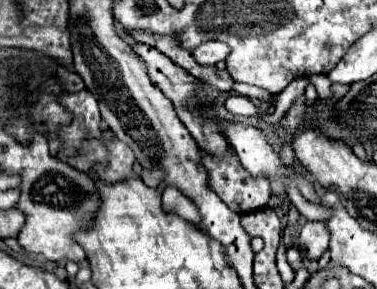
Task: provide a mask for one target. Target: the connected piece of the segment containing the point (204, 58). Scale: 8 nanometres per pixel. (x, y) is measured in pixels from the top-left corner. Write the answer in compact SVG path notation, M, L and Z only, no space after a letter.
M207 41L207 43L199 45L197 49L193 49L193 55L195 55L197 63L201 63L201 65L215 65L221 59L227 59L229 53L231 53L231 49L221 41Z

